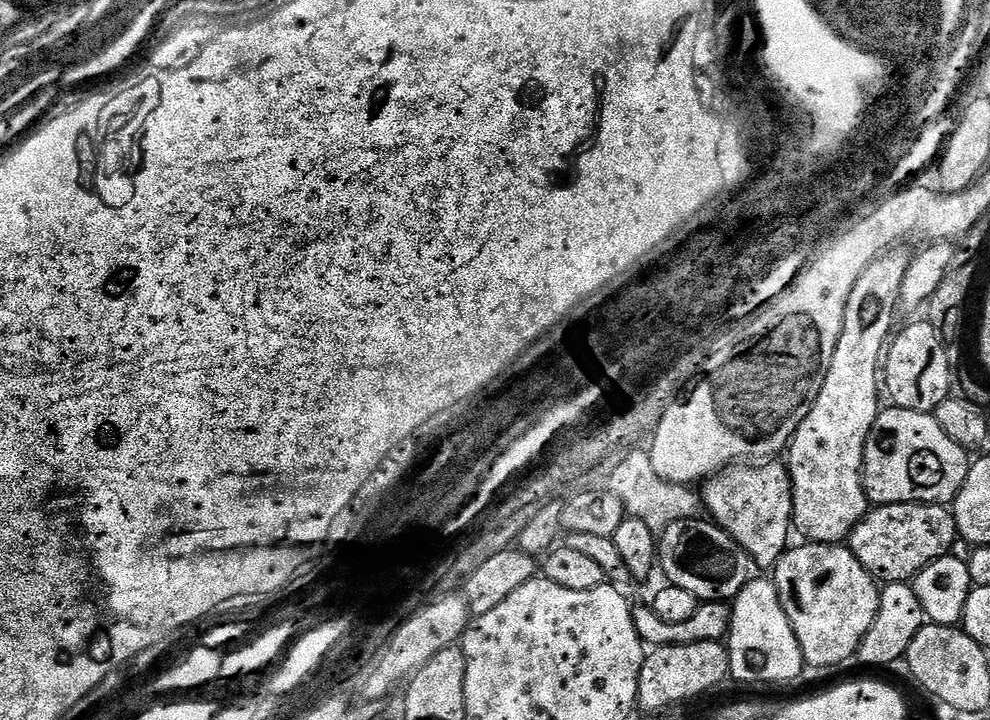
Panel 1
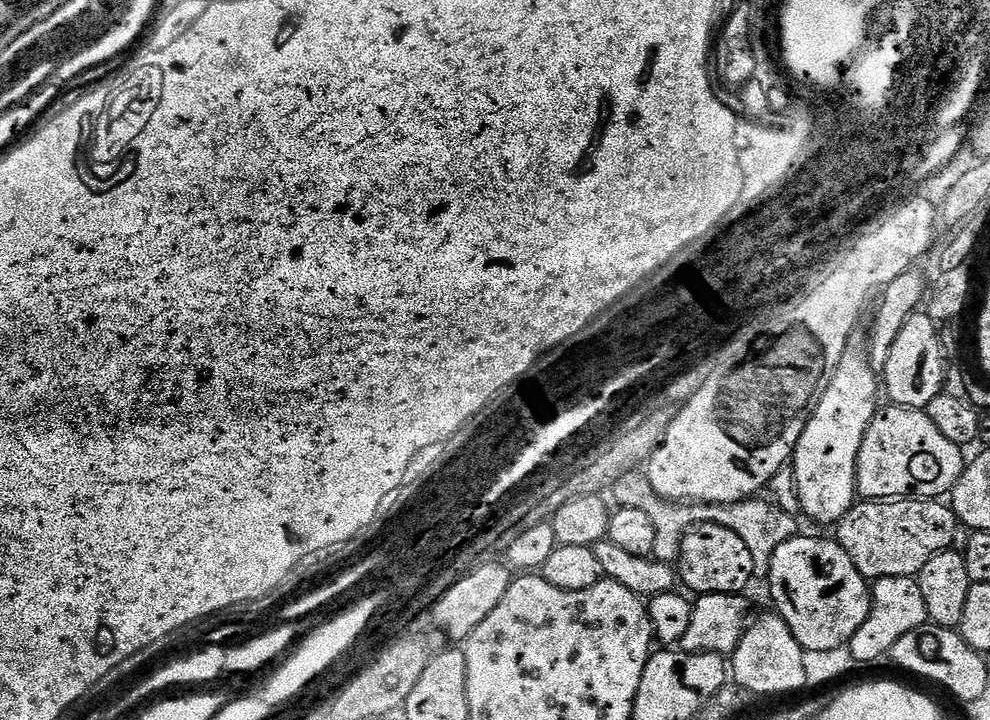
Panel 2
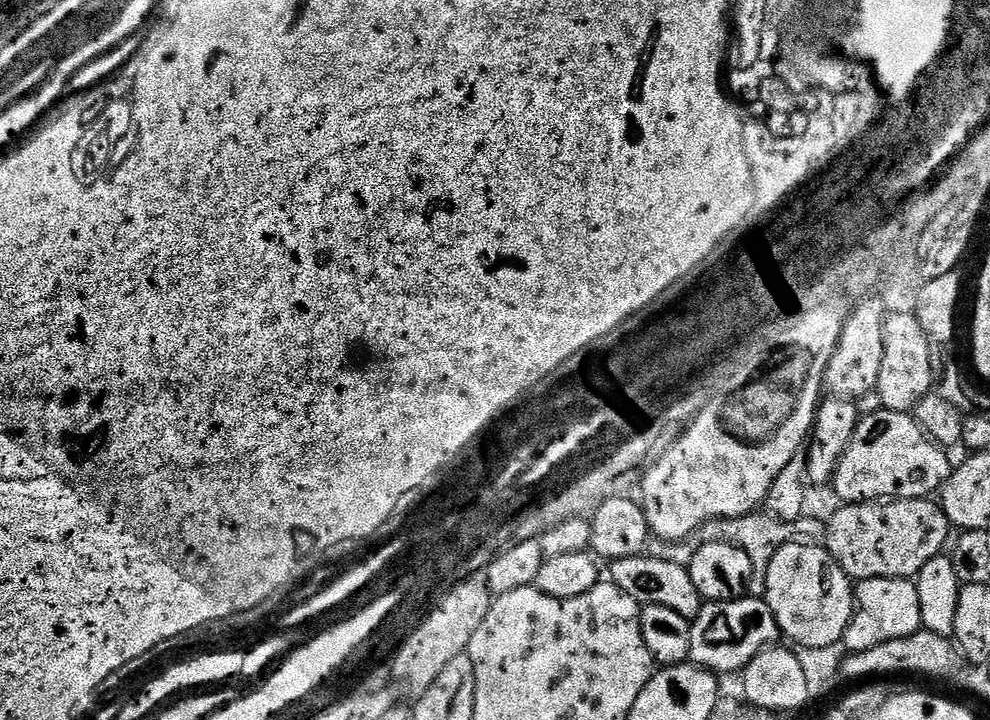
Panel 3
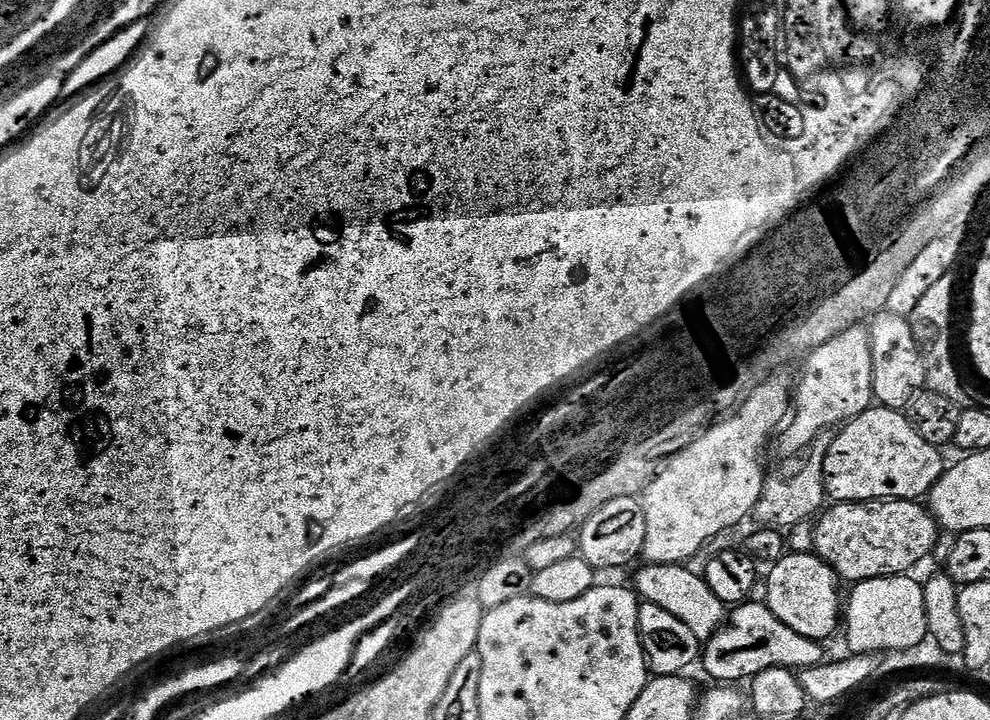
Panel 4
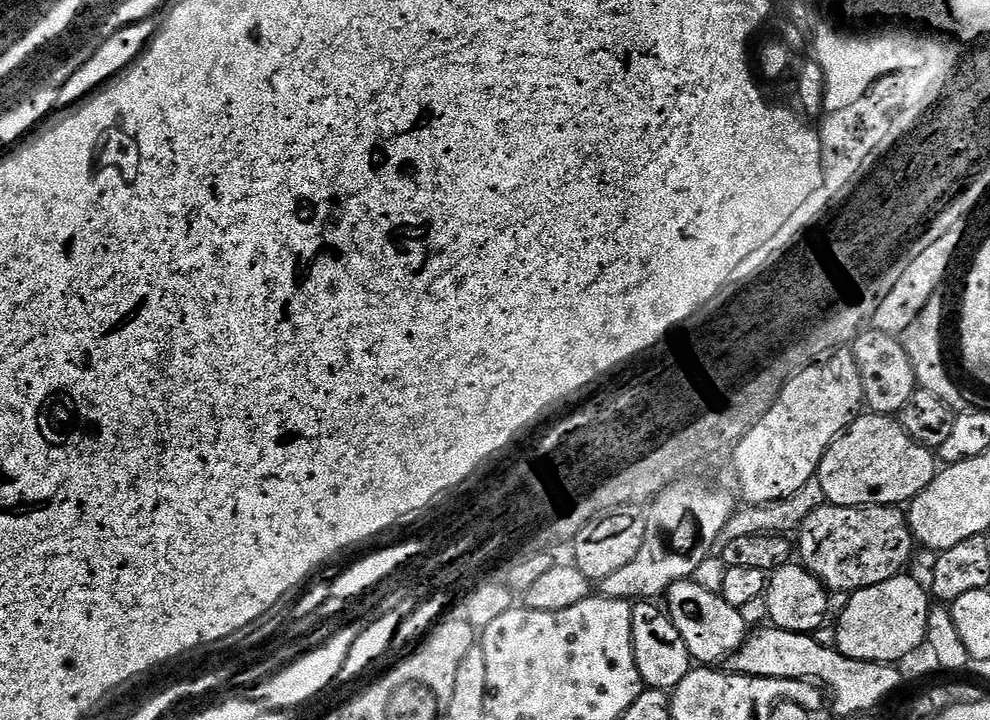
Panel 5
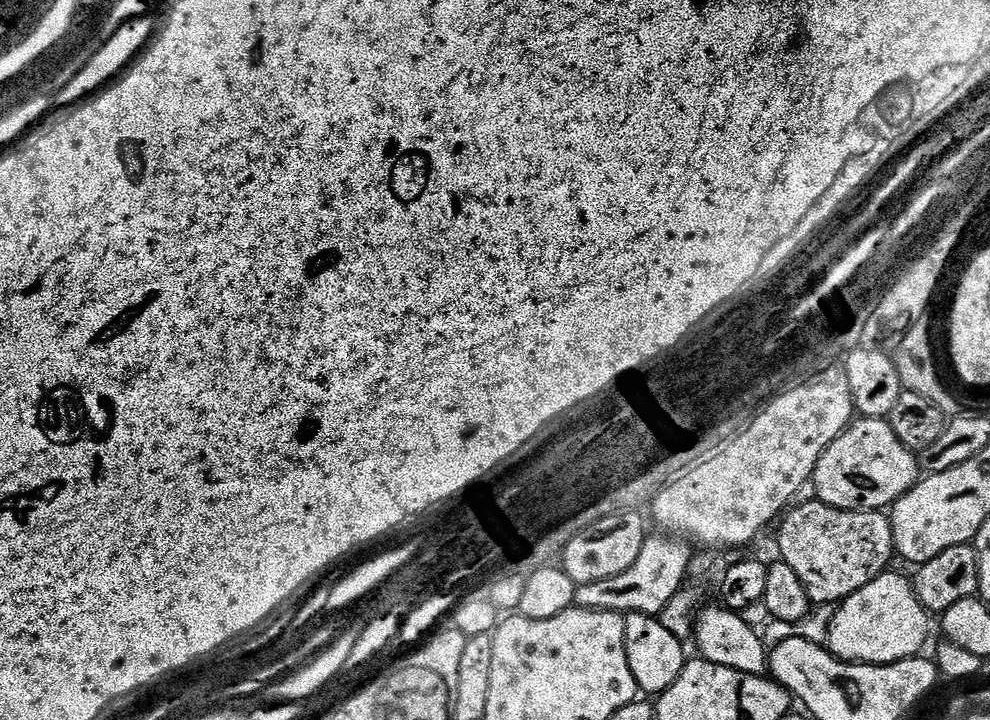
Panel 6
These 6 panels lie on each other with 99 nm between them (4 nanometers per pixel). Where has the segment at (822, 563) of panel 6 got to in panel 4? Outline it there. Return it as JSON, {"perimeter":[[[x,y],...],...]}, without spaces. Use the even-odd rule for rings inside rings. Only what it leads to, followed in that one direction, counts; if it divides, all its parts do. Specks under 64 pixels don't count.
{"perimeter":[[[881,500],[859,504],[836,502],[831,506],[832,509],[829,507],[815,521],[814,552],[815,555],[821,556],[840,575],[841,581],[844,582],[859,582],[870,578],[902,576],[911,573],[913,571],[911,568],[915,564],[922,563],[935,550],[936,539],[942,536],[936,517],[923,503],[915,500]]]}

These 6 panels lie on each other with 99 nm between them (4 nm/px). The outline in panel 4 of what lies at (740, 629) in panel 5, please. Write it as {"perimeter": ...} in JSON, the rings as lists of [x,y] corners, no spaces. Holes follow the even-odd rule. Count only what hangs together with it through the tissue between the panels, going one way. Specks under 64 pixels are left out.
{"perimeter":[[[650,564],[644,568],[637,567],[634,591],[641,601],[654,606],[662,606],[662,610],[674,614],[690,634],[701,642],[707,642],[726,620],[726,605],[710,590],[703,575],[699,571],[691,572],[691,567],[682,564]]]}

